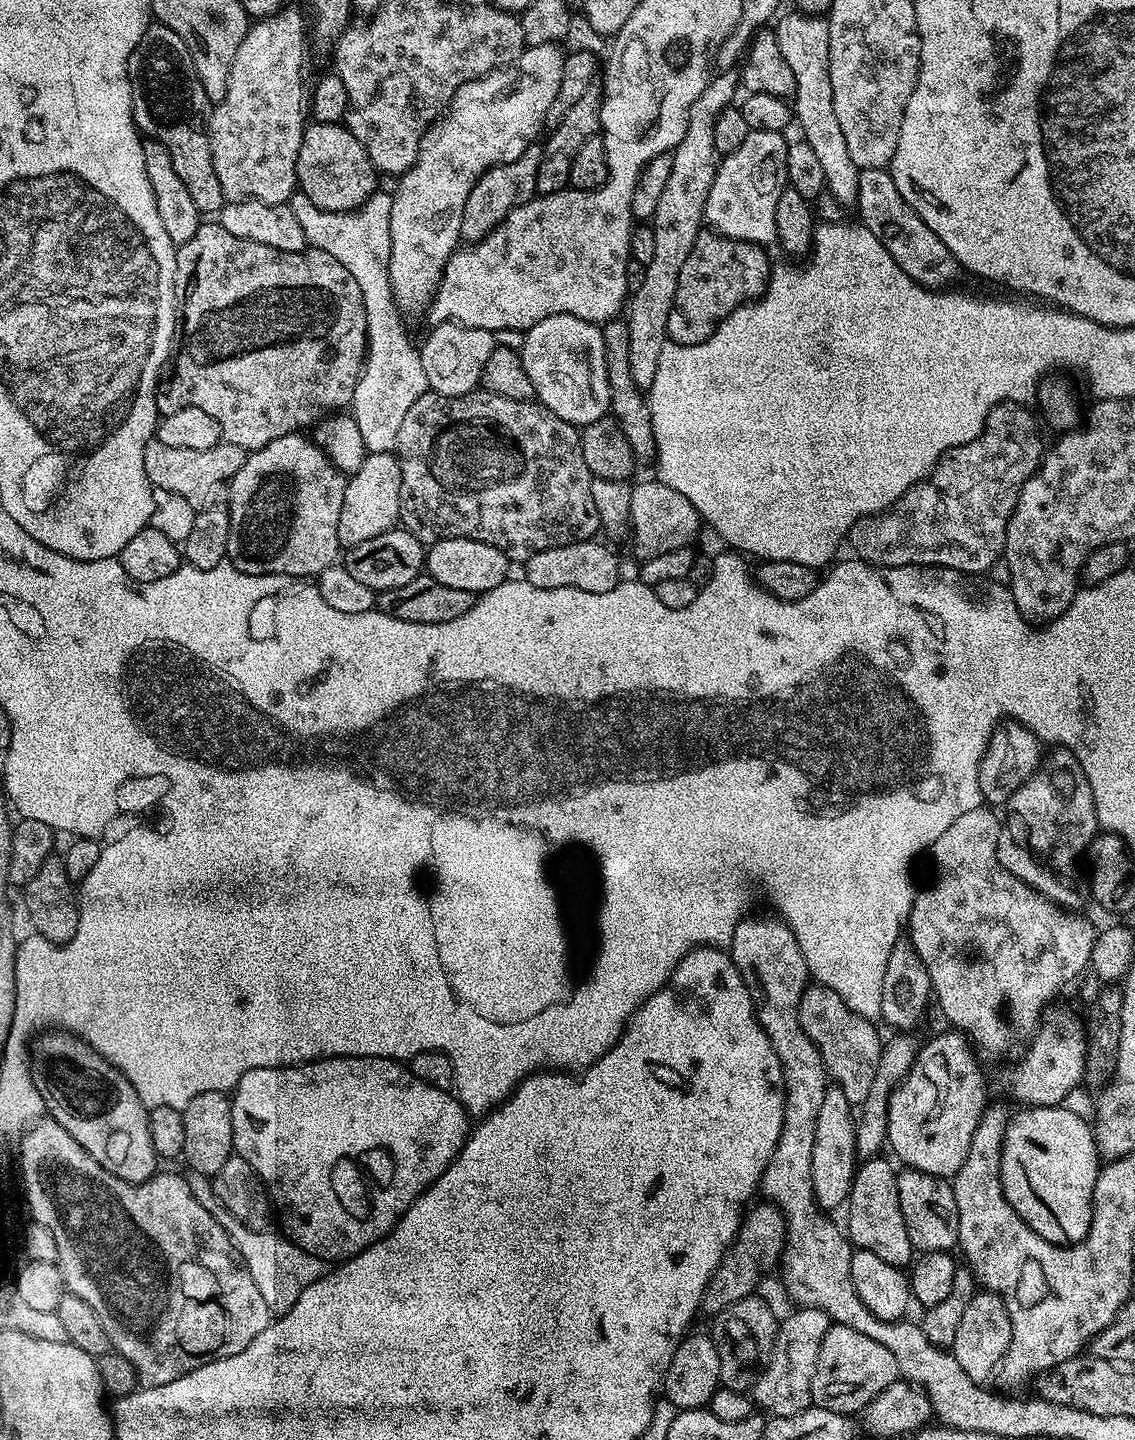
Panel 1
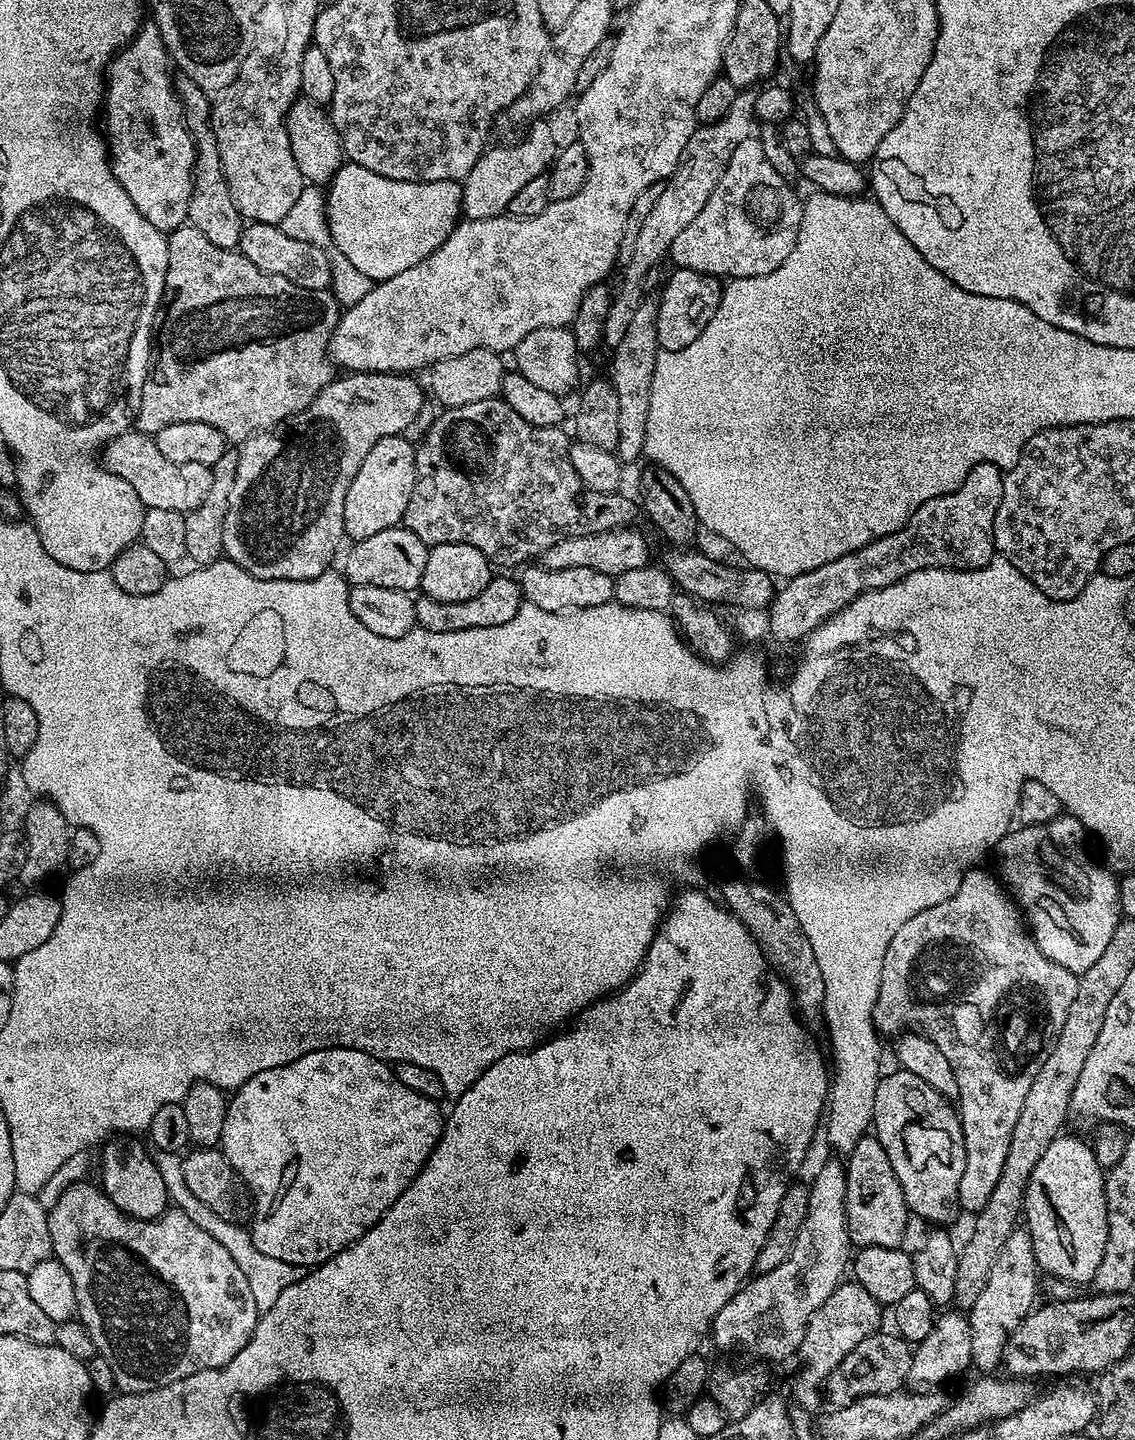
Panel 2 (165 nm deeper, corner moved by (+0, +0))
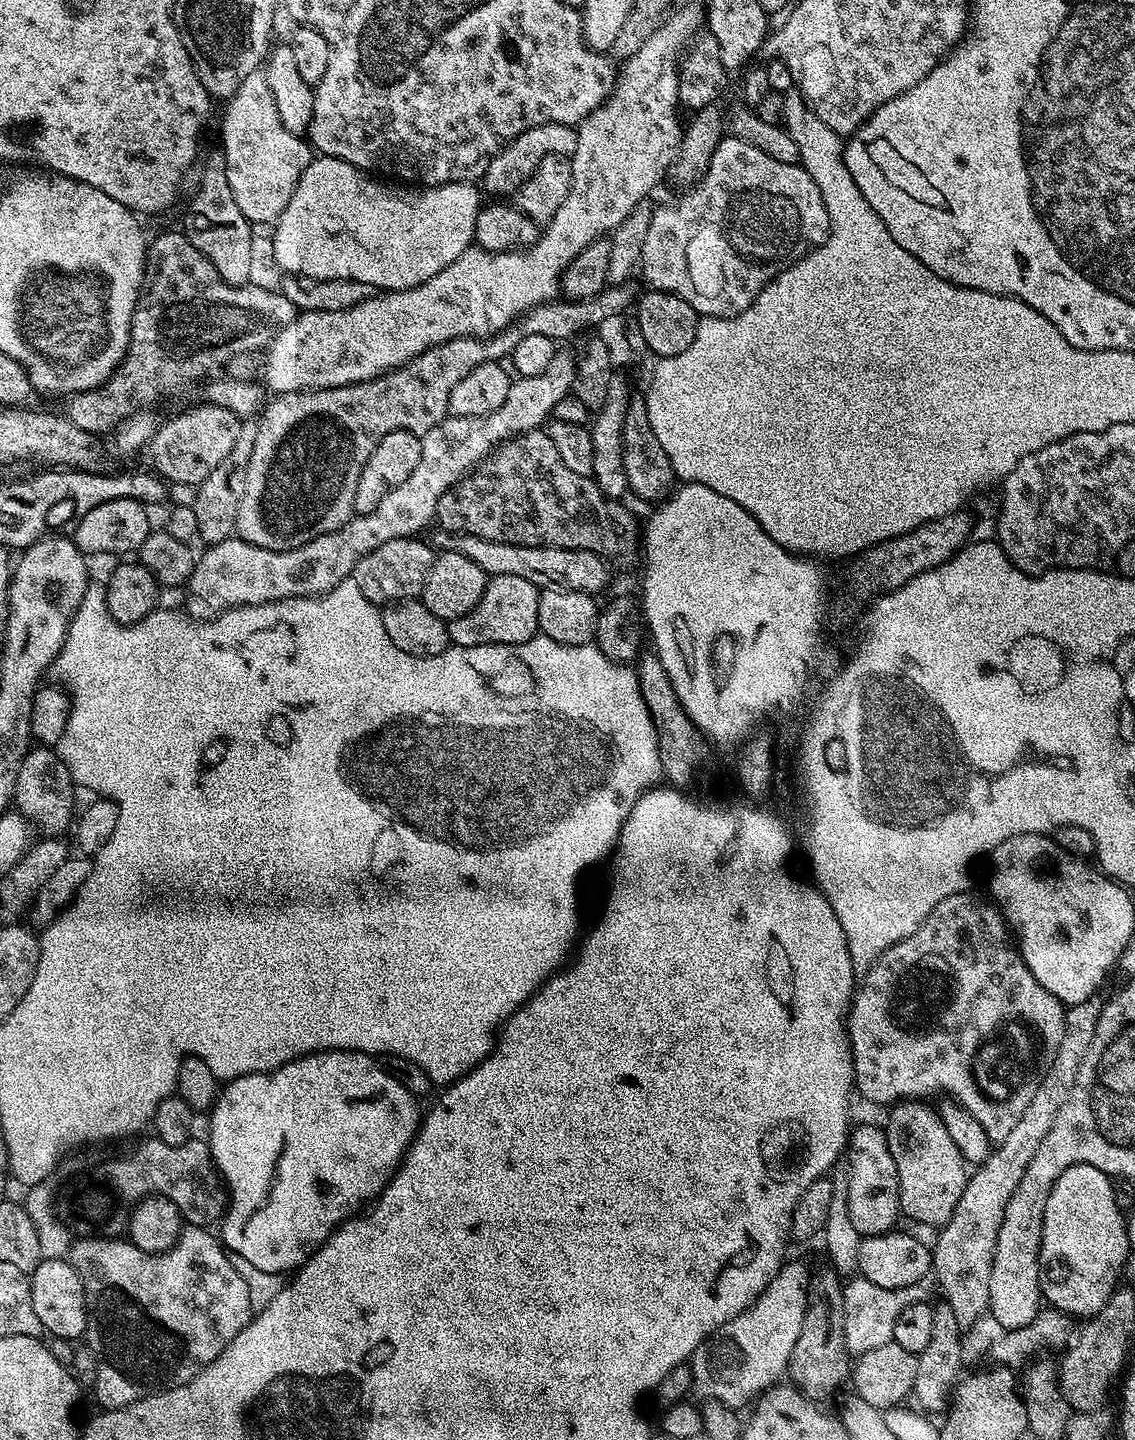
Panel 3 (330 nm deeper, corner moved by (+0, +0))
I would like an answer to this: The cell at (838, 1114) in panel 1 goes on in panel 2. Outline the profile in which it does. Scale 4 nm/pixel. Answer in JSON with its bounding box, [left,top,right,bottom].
[710,1164,852,1362]

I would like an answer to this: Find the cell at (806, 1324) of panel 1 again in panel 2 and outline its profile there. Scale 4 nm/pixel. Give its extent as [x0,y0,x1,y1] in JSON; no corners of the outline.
[792,1282,881,1414]

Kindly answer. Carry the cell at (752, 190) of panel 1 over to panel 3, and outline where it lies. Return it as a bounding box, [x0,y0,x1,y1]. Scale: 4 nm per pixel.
[639,138,830,317]

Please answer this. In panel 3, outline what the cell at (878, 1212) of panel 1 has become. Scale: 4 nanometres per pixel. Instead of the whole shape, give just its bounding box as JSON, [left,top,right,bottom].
[846,1124,901,1237]

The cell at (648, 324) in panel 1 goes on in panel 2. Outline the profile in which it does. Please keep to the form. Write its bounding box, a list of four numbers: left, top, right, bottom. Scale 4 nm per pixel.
[610,298,661,462]

